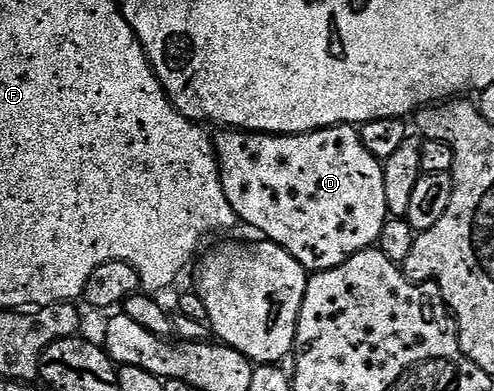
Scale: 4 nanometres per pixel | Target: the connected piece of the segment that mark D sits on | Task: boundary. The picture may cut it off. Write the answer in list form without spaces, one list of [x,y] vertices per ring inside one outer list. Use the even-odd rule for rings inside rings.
[[[355,125],[327,126],[321,130],[311,130],[305,134],[257,134],[235,128],[224,128],[215,135],[214,145],[226,198],[230,200],[237,219],[241,223],[245,222],[246,225],[253,226],[256,230],[261,230],[264,233],[261,235],[267,241],[277,242],[283,250],[293,254],[304,265],[305,270],[309,272],[329,270],[338,264],[342,264],[351,254],[357,254],[360,250],[375,247],[379,243],[382,228],[388,223],[390,217],[386,204],[384,168],[381,159],[375,158],[366,148],[366,144],[360,138],[360,130]]]

